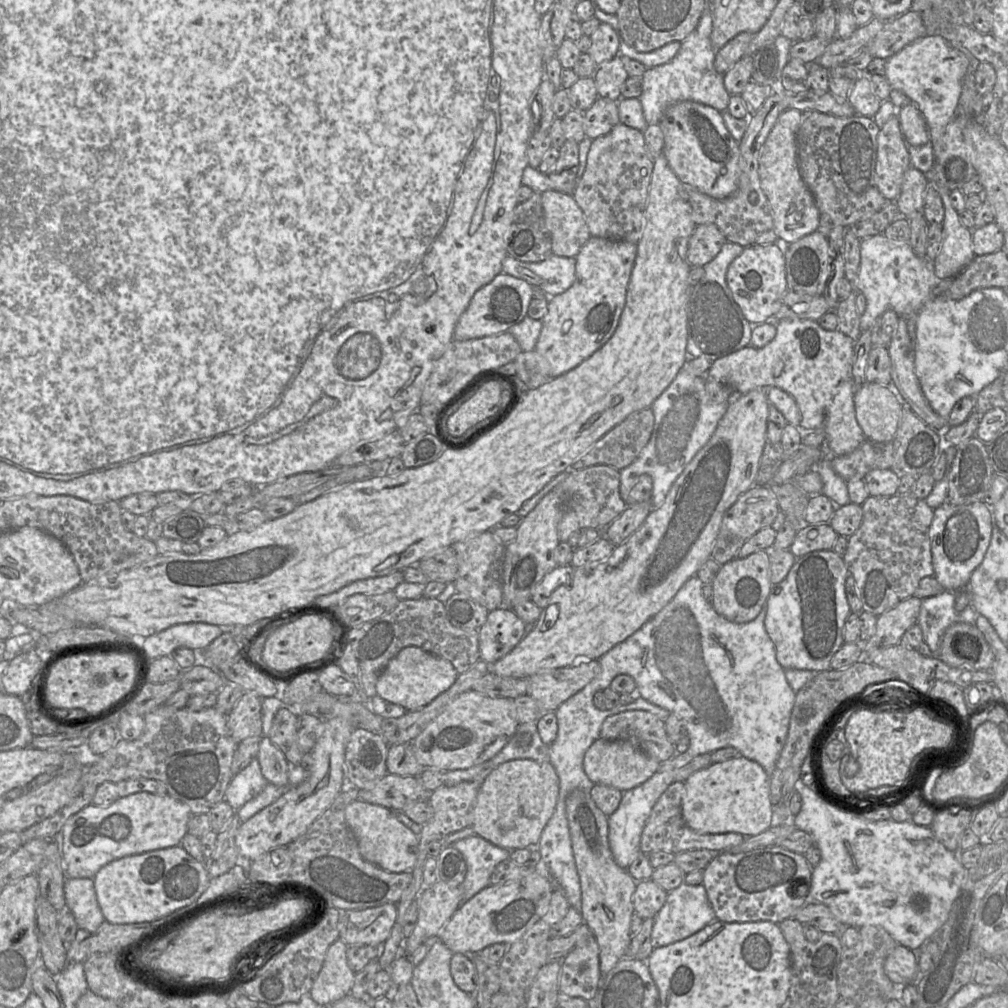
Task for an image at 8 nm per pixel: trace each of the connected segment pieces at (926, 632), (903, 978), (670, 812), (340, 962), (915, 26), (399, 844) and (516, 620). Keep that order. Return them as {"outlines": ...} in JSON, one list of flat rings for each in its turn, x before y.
{"outlines":[[[956,592,942,593,921,599,917,624,922,630,924,642,937,657,941,638,947,628,957,622,975,624,977,614,974,609,957,611,955,609]],[[897,945,886,958,884,971,897,987,904,987,913,983,918,973,918,961,915,951]],[[684,782,672,783,655,803,646,821,640,839,640,850,649,854,656,851,678,854,685,851,707,849,717,852,728,852,741,844,746,837,739,833,699,834,689,828,682,816,682,799,685,793]],[[341,939,329,946,322,968,309,992,316,1003,329,1006,350,994,355,972,347,962,347,947]],[[909,10,886,21,883,29,866,46,873,58,888,59,908,44,927,35,921,12]],[[355,800,346,807,345,819,365,860,389,872,412,872,417,858,419,836,400,822,394,812,380,805]],[[509,606,490,611,479,631,480,660,489,665,508,654,525,636,527,624]]]}

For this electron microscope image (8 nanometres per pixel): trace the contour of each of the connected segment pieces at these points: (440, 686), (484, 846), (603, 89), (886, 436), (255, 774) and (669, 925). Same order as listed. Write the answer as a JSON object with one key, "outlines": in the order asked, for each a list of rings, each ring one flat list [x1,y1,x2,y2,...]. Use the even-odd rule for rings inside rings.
{"outlines":[[[408,646,393,657,382,670,376,683,376,692,381,698,404,707,406,711,417,710,447,691,458,675,447,659,426,652,420,647]],[[475,835,456,841,450,847,459,850,467,864,467,873,462,887,462,903,490,885,495,867,509,859,510,851]],[[619,55,598,66,592,77,595,80,599,98,613,101,622,99,621,88,629,77,622,56]],[[866,381,855,392,854,405,866,439,876,443,894,440,903,404,886,385]],[[257,758,234,775,225,792,225,801,236,811,256,797,267,785]],[[682,883,679,887,668,892,665,904,654,917,651,933,652,945,655,949,681,941,697,933,715,920,717,919,704,885]]]}

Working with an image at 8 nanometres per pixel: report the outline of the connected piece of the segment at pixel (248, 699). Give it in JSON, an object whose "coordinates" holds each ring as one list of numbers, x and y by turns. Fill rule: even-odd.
{"coordinates":[[247,691,227,714,230,736,236,743,259,736,262,737,262,701,263,697,253,691]]}

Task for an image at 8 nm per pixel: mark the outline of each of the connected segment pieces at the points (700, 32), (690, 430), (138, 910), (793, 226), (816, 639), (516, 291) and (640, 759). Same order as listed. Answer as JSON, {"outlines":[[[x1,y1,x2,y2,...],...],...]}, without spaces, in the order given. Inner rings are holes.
{"outlines":[[[706,10,697,27,681,41,676,56,668,63,647,68,642,79,642,93,639,100,649,126,658,124,665,111,673,104,693,101,711,106,718,111,727,110,730,94,724,87,723,74,714,68,716,51,711,43,712,14]],[[681,370,650,407,655,422,648,443,629,466,620,470,621,498,627,503,629,493,639,477,648,474,653,481,653,509,660,508,674,481,715,432,729,404,711,401,705,389,705,379]],[[180,845,114,860,103,866,93,880,105,921,117,925,155,921,187,907,200,897,210,881,204,865]],[[797,109,783,111,759,153,760,185,770,205,778,236,776,244,789,245,816,231,819,226,820,211,813,194,801,177,797,160,796,135,801,125,802,114]],[[820,550,796,557,785,579,772,587,764,625,784,669,830,669,832,657,845,643,844,625,852,613,845,592,849,575,841,556,832,550]],[[501,272,474,293,455,326,454,340,468,340,507,332,527,316,533,295,534,287,527,281]],[[600,737,586,751,583,767,588,778,594,784,607,785,626,791,652,777,658,771,660,763,630,741,607,740]]]}

